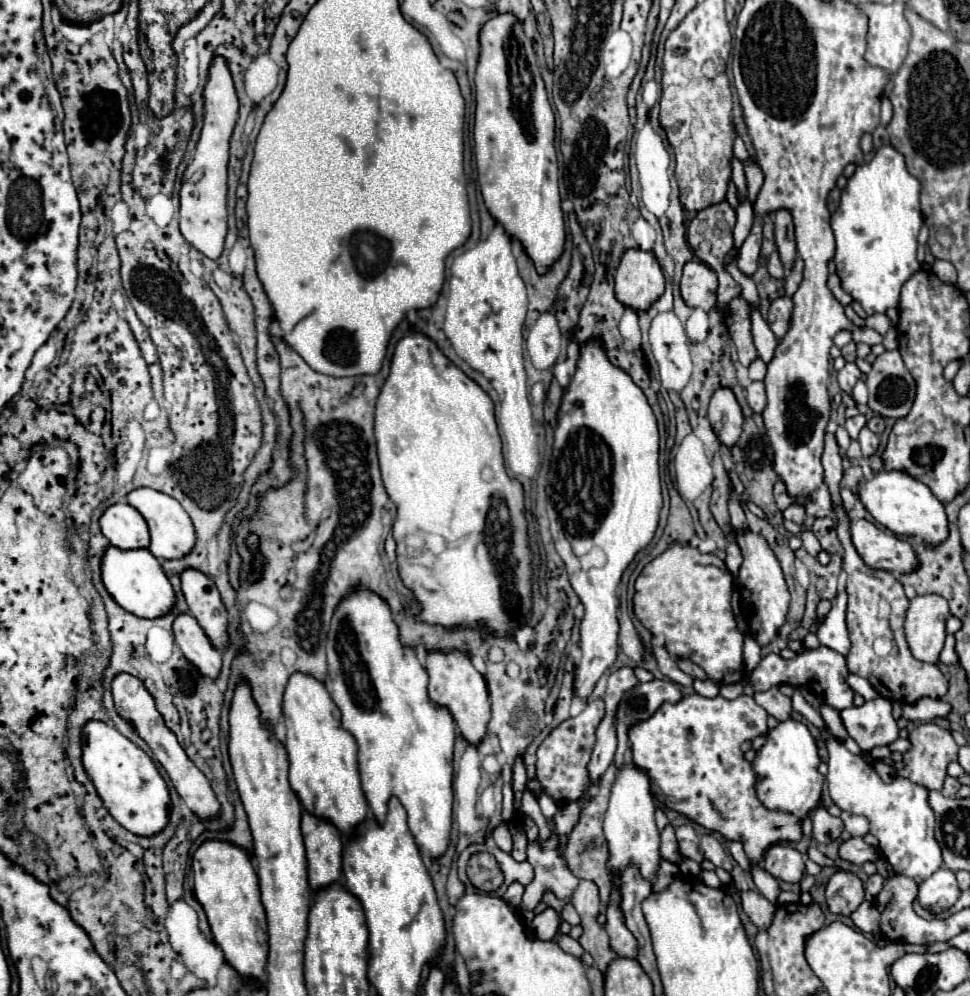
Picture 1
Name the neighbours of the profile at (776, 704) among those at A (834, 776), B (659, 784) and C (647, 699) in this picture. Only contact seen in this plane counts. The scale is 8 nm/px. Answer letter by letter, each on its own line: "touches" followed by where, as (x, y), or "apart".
A: apart
B: touches (760, 705)
C: apart

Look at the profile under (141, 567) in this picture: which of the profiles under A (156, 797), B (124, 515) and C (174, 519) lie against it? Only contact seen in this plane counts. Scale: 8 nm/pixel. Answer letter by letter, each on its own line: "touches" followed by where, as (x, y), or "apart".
A: apart
B: touches (127, 549)
C: touches (154, 555)

